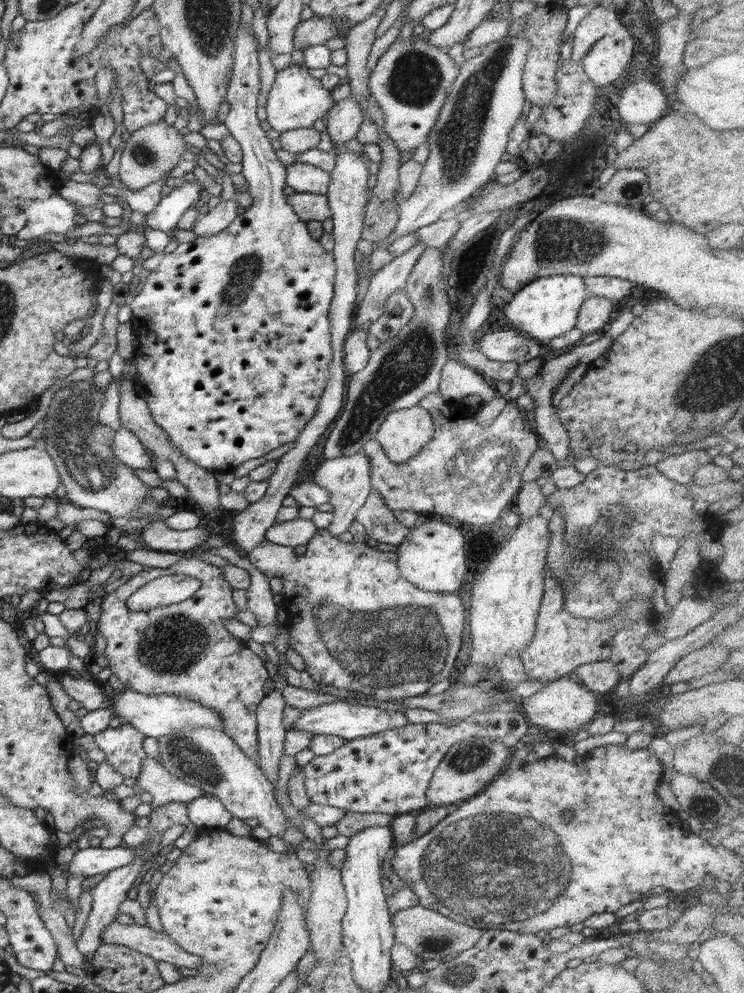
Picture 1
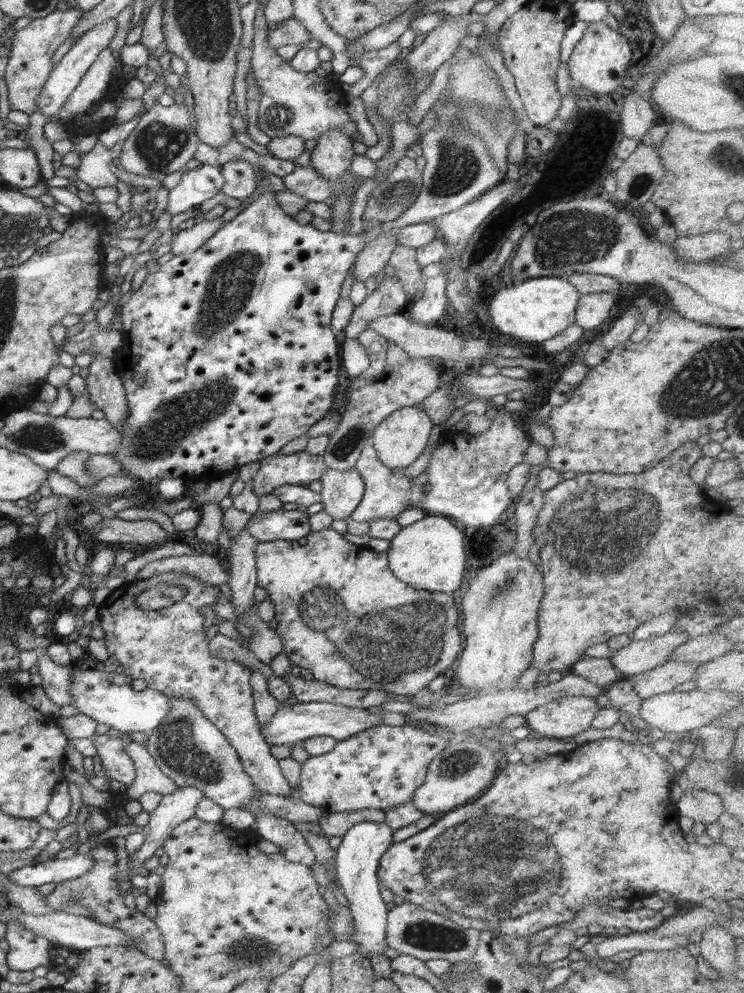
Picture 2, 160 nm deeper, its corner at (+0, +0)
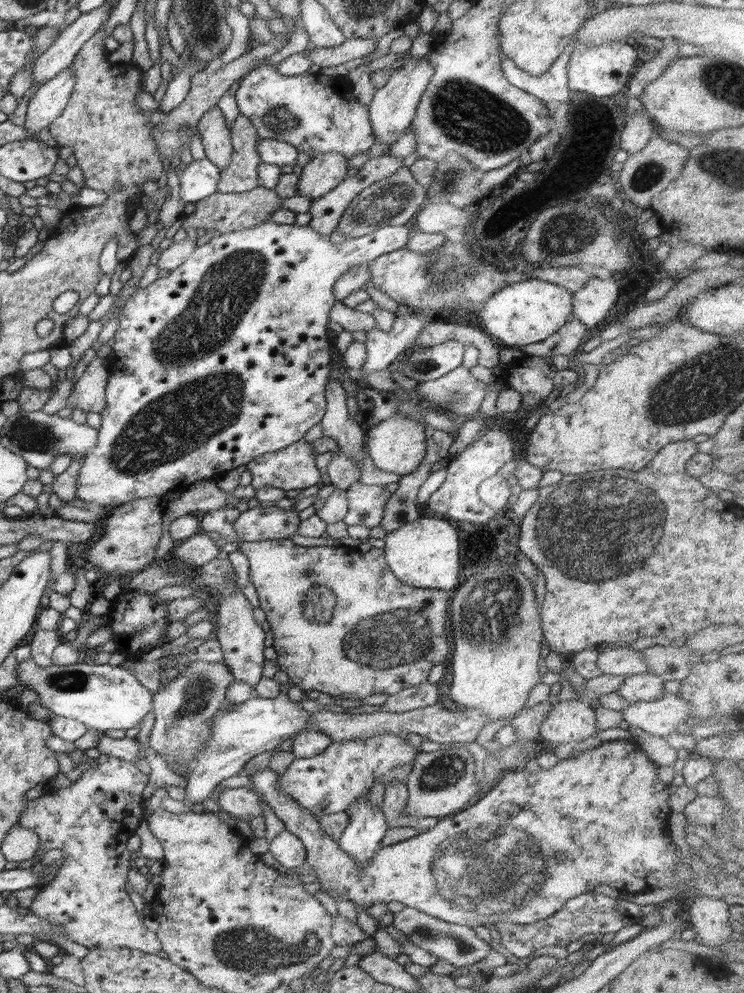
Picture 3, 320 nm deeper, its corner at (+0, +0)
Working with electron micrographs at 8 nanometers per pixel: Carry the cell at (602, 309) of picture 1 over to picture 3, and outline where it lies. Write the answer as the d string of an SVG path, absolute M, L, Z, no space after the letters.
M612 277L588 279L580 290L573 292L573 316L588 329L596 327L608 316L618 294L620 288Z

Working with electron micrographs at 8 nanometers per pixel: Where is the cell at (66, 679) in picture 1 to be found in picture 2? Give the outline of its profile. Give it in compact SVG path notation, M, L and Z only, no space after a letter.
M40 648L37 663L34 666L34 670L42 678L41 685L46 696L60 707L71 704L72 695L69 693L69 686L72 665L56 664L46 652L46 648Z

